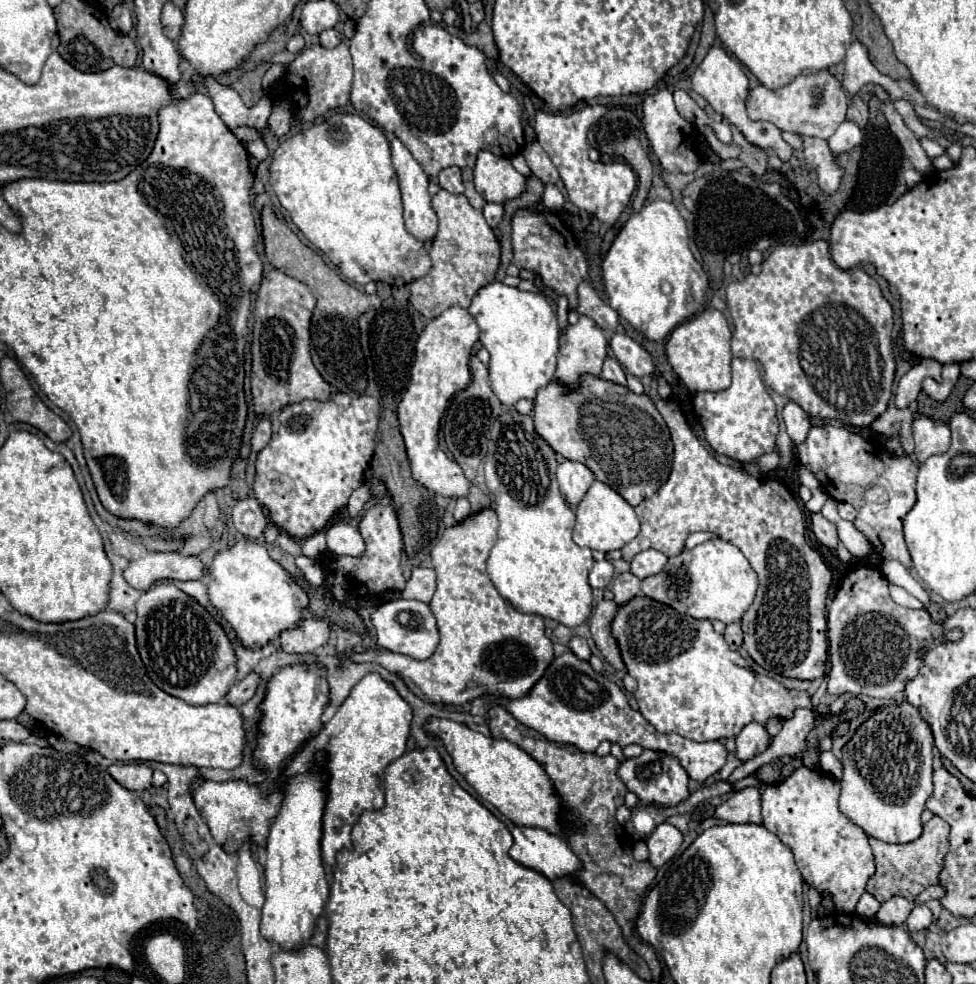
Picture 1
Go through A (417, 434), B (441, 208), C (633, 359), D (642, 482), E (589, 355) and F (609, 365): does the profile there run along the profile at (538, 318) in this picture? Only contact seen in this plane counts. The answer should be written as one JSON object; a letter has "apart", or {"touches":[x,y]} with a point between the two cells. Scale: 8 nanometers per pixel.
{"A":{"touches":[476,323]},"B":{"touches":[478,290]},"C":"apart","D":{"touches":[542,387]},"E":{"touches":[557,356]},"F":"apart"}

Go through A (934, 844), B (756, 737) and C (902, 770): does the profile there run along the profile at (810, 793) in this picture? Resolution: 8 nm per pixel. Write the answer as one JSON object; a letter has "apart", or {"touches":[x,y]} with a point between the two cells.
{"A":{"touches":[874,863]},"B":"apart","C":{"touches":[846,814]}}

